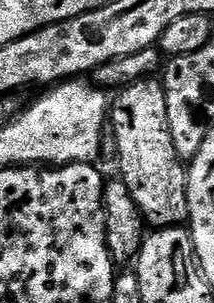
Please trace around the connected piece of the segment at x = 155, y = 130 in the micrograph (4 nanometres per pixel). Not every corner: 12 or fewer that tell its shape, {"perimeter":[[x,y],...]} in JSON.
{"perimeter":[[159,77],[110,102],[112,138],[145,223],[183,227],[188,171]]}

